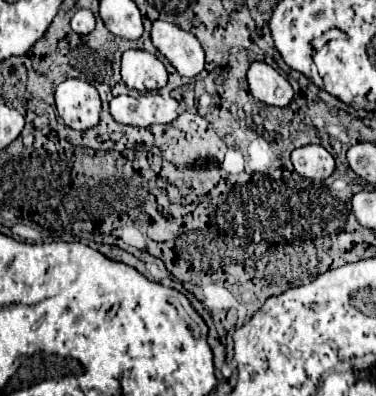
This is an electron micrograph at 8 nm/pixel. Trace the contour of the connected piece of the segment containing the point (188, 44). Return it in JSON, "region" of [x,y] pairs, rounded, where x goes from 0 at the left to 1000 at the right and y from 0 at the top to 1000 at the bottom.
{"region":[[[410,53],[399,88],[420,129],[484,194],[521,194],[543,179],[543,124],[511,83],[441,53]]]}

